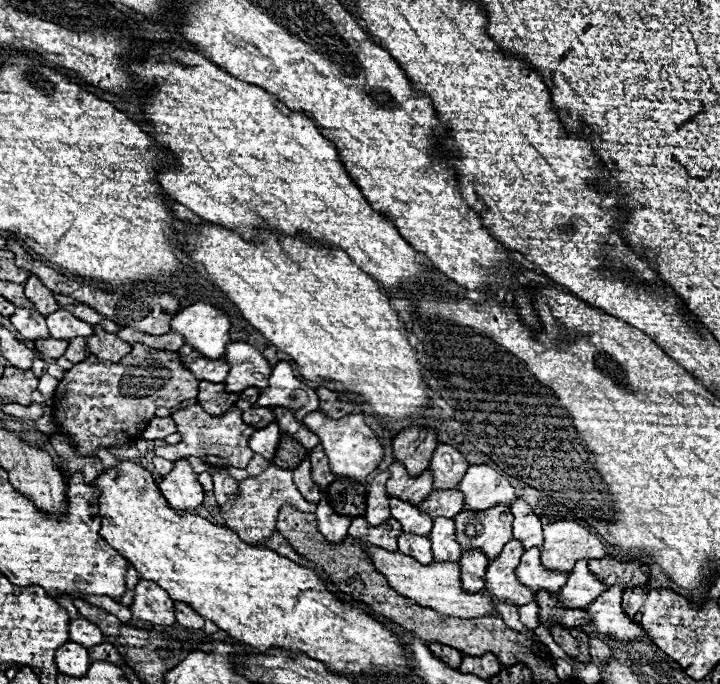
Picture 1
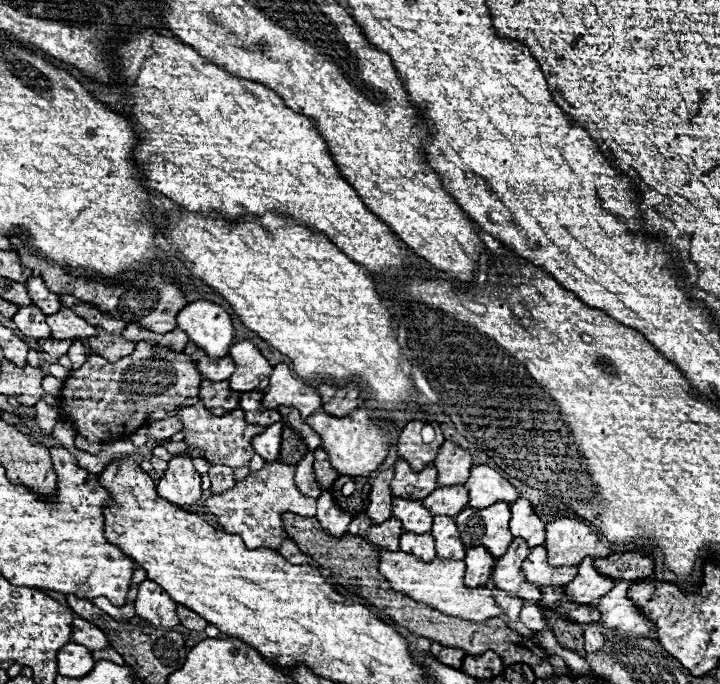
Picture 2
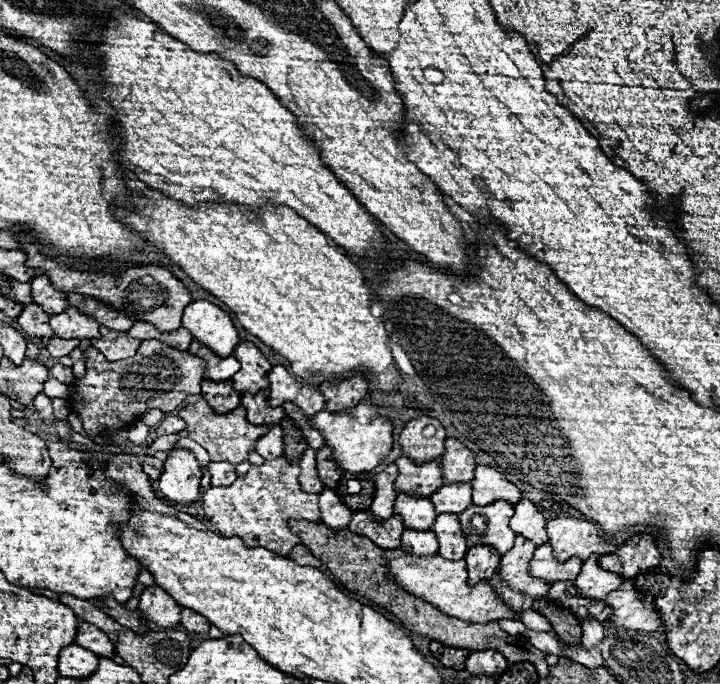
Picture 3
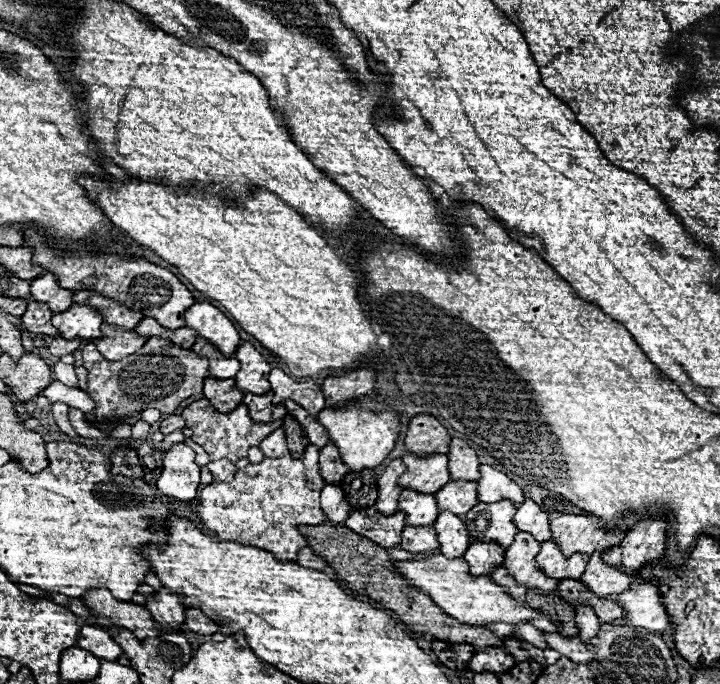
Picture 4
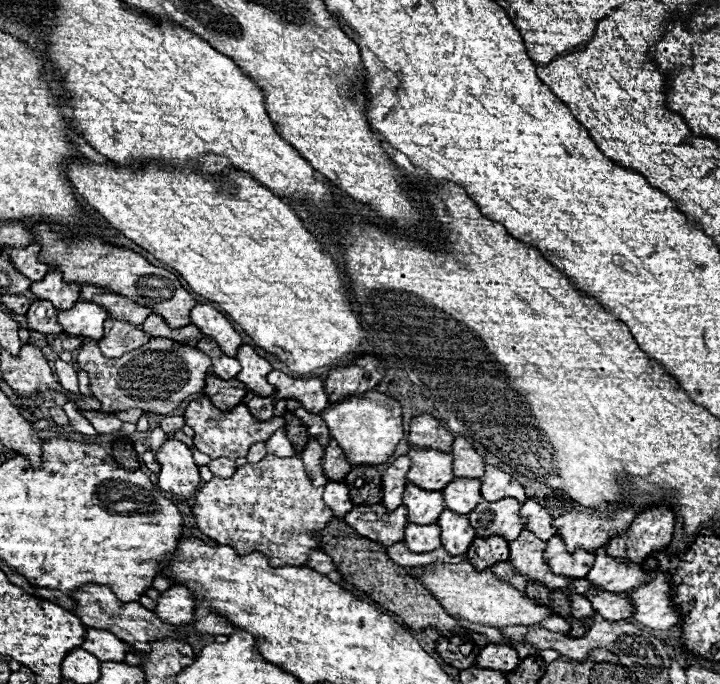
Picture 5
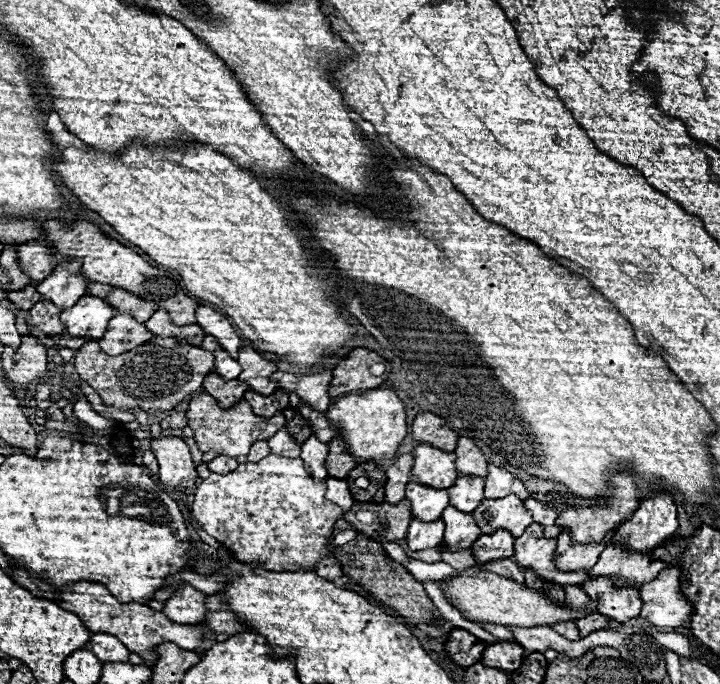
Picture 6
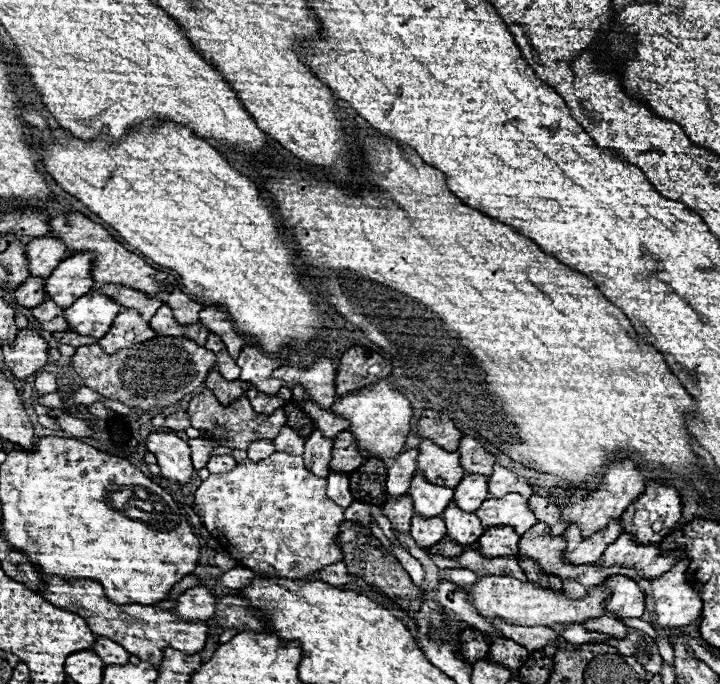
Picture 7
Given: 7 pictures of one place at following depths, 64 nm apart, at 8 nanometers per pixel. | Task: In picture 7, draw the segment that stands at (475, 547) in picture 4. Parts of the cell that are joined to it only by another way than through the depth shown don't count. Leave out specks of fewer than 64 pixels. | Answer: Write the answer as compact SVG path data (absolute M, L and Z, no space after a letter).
M488 528L478 540L482 556L516 556L518 542L520 534L514 528Z

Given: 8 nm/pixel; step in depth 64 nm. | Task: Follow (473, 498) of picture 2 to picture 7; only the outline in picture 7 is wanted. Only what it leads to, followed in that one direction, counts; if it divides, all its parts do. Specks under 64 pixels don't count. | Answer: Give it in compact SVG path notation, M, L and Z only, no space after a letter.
M496 464L494 472L492 472L490 480L488 480L488 494L494 496L494 498L502 498L502 496L512 494L512 492L518 492L524 498L532 496L532 488L526 482L526 478L522 478L522 476L510 472L508 468Z

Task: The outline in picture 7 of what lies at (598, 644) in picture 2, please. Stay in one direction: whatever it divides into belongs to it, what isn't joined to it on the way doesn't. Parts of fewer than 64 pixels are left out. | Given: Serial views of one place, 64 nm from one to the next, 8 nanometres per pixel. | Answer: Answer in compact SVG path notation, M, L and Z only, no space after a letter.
M562 580L562 588L564 588L564 594L568 596L568 598L574 598L574 600L578 600L578 598L582 598L584 594L586 594L586 588L582 586L582 584L576 584L574 580Z

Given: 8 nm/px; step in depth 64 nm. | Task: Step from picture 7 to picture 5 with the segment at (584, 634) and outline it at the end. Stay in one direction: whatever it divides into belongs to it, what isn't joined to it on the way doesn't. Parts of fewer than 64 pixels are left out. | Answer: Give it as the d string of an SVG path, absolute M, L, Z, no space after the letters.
M560 616L544 620L540 626L542 626L542 628L548 628L548 630L552 630L552 632L566 632L566 634L570 634L570 630L572 630L572 626L570 626L564 618L560 618Z

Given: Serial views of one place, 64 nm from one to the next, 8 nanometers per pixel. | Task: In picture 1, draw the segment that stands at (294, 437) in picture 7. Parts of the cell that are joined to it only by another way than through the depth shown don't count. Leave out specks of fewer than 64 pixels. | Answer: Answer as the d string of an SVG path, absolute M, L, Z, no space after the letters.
M272 422L270 426L266 426L266 428L262 428L262 430L256 430L256 432L250 436L248 446L250 446L256 454L264 456L266 460L272 460L278 442L280 442L280 426L278 426L276 422Z

